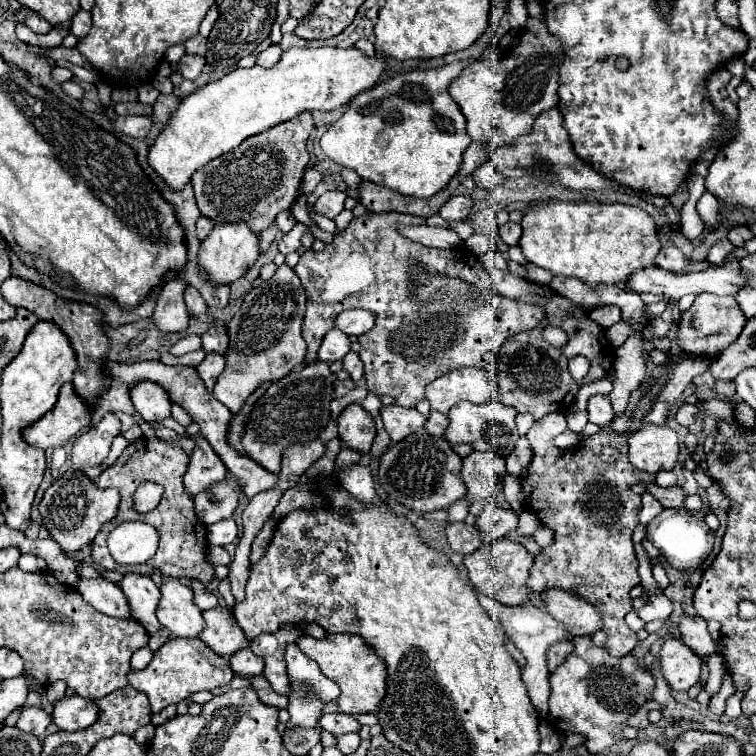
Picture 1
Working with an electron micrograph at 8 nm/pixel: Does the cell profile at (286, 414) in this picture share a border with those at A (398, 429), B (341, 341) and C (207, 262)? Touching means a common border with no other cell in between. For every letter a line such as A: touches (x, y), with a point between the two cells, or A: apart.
A: apart
B: touches (324, 361)
C: apart

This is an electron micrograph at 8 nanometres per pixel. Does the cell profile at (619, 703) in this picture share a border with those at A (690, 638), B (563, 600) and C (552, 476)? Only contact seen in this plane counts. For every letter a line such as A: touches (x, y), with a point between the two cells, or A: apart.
A: apart
B: touches (582, 635)
C: touches (613, 655)

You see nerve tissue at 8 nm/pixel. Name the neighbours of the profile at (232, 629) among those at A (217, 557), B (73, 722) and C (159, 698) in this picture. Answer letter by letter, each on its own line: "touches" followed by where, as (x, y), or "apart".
A: apart
B: apart
C: touches (212, 649)

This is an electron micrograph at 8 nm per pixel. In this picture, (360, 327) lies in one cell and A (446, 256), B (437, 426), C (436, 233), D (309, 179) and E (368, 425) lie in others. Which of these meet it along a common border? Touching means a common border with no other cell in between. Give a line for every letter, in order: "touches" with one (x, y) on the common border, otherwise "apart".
A: touches (361, 308)
B: apart
C: apart
D: apart
E: apart

